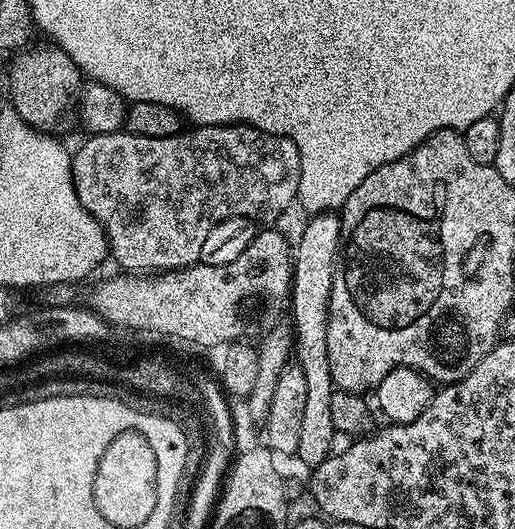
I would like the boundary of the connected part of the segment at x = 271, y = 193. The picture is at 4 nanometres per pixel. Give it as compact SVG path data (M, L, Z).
M237 124L237 138L245 138L245 146L241 146L243 152L241 152L241 156L237 156L241 162L125 162L125 194L121 194L121 198L117 198L117 202L113 202L113 206L109 206L109 214L96 214L93 217L99 225L105 227L111 258L114 258L121 265L118 267L125 272L181 270L184 266L200 263L203 240L207 240L207 232L211 232L211 228L215 228L215 224L235 216L252 218L258 223L269 224L272 223L269 222L272 218L279 217L291 204L294 205L297 202L299 172L301 171L299 148L289 138L285 138L283 142L273 142L273 140L267 142L263 138L257 138L259 131L261 131L259 128L253 126L253 132L247 132L247 126Z

